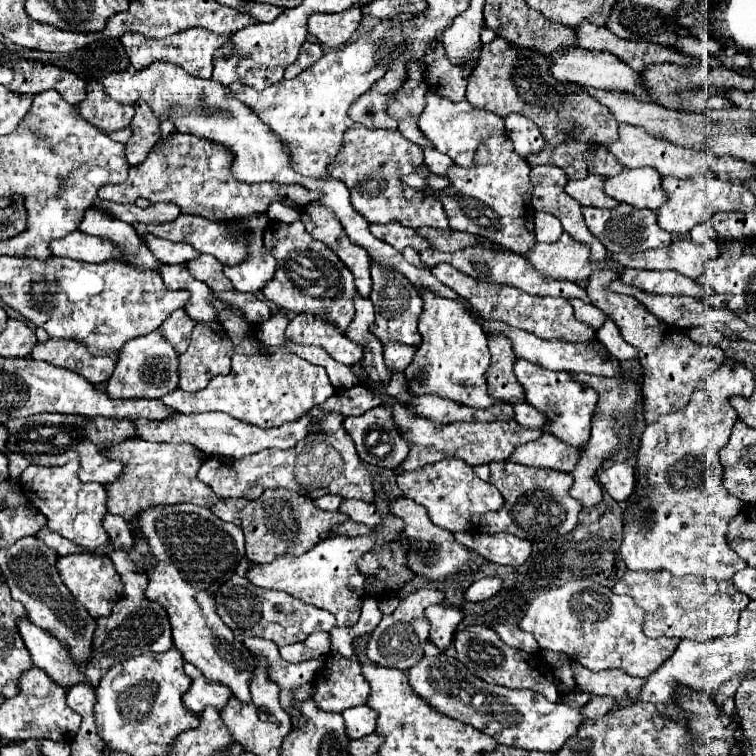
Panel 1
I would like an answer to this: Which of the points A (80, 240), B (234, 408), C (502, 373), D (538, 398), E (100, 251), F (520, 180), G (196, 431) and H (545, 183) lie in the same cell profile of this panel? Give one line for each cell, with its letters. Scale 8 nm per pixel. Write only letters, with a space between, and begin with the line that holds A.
A E
B
C
D
F
G
H

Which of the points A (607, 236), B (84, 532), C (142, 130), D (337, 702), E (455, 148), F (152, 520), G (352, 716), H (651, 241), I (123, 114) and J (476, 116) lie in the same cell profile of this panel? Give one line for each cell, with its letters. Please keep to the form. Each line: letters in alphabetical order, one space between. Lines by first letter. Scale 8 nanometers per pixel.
A H
B
C
D
E J
F
G
I

